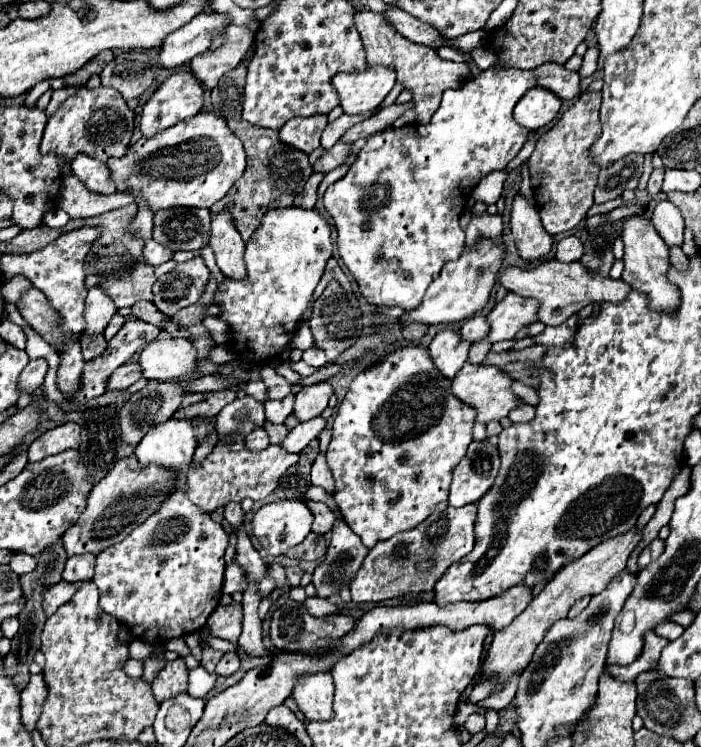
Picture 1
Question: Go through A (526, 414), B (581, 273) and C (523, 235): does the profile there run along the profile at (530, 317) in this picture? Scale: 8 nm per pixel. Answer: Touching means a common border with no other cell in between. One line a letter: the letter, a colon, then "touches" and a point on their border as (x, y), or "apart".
A: apart
B: touches (529, 297)
C: apart

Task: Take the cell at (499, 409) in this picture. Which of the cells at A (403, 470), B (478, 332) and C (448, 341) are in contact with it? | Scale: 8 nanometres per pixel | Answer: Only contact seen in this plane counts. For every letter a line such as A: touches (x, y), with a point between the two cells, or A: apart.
A: touches (463, 401)
B: apart
C: touches (459, 370)

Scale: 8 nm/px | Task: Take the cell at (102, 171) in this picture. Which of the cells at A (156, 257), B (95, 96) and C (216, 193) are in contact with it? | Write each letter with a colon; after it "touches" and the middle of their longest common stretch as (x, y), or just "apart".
A: apart
B: touches (89, 157)
C: touches (111, 176)

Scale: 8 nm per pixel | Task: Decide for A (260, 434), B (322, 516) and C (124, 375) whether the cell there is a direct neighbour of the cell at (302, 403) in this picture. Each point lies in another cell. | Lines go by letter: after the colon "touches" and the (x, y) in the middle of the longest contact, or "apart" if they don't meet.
A: apart
B: apart
C: apart

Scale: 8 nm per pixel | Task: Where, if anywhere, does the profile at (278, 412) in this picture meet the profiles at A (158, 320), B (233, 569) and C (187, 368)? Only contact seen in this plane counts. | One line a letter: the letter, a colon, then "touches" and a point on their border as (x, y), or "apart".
A: apart
B: apart
C: apart

